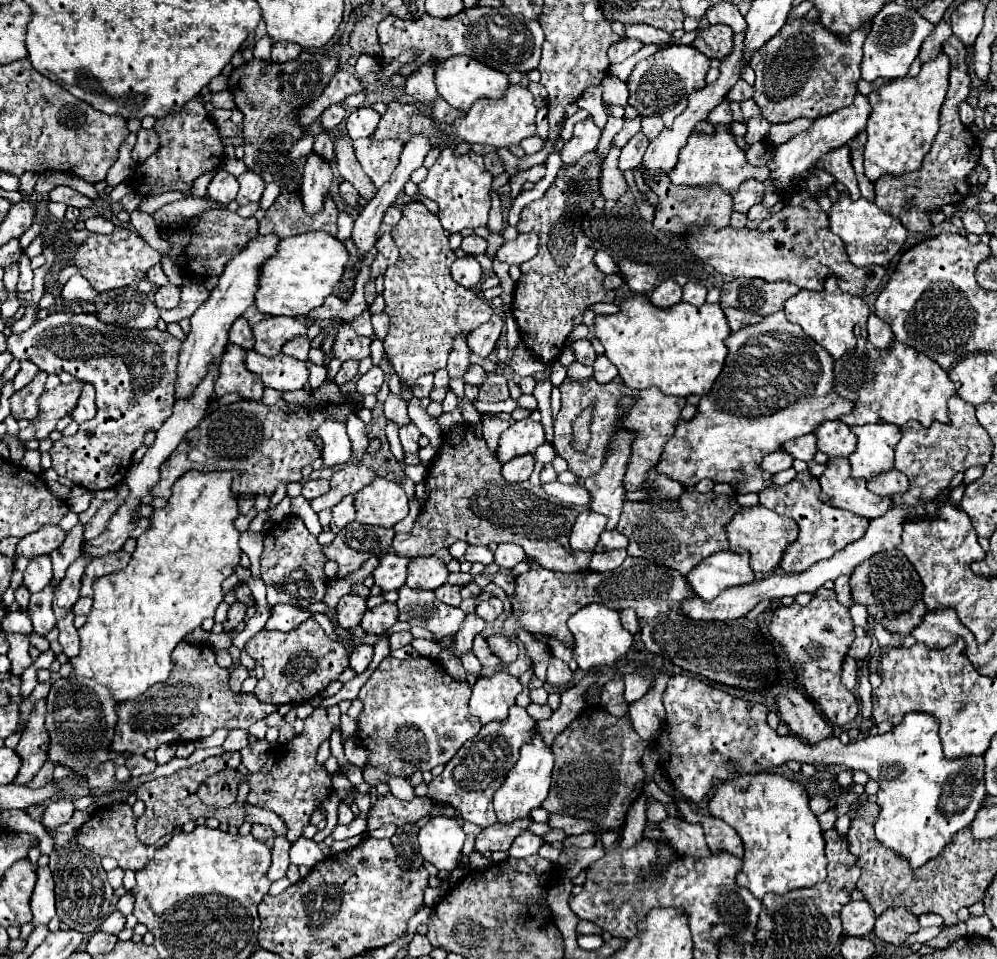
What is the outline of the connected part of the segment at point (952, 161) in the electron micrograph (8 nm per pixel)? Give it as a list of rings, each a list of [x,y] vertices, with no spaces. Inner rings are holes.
[[[949,36],[943,44],[943,52],[951,60],[951,74],[949,74],[949,92],[941,108],[939,118],[939,134],[933,140],[931,152],[925,156],[921,170],[905,174],[901,178],[881,178],[881,182],[875,184],[875,204],[885,210],[887,214],[893,214],[909,232],[929,232],[933,228],[931,214],[941,210],[941,206],[947,204],[961,204],[969,194],[971,186],[967,182],[967,176],[975,170],[981,158],[981,146],[977,136],[963,126],[959,120],[959,102],[963,102],[969,94],[969,66],[967,66],[967,48],[959,42],[957,36]],[[911,202],[911,208],[905,208],[905,204]]]

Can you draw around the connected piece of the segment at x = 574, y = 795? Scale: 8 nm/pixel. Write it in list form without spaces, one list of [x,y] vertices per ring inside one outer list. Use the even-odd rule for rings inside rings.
[[[601,706],[581,714],[565,732],[561,732],[551,750],[555,756],[551,790],[543,808],[547,812],[565,812],[577,818],[589,818],[603,830],[617,830],[635,798],[643,794],[641,756],[647,742],[633,730],[629,718],[615,718]]]

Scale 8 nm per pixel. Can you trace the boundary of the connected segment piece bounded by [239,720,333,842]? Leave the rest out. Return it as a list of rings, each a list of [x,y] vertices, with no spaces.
[[[305,720],[303,732],[299,736],[295,736],[291,742],[273,748],[269,762],[259,772],[249,774],[247,778],[239,776],[239,784],[247,782],[251,788],[247,794],[247,802],[251,806],[271,810],[285,820],[285,824],[289,826],[289,834],[287,834],[289,842],[295,842],[303,834],[303,828],[309,824],[311,812],[321,806],[325,796],[331,794],[333,776],[327,774],[325,766],[319,766],[315,762],[319,744],[321,744],[321,740],[315,740],[315,736],[309,734],[307,720]]]

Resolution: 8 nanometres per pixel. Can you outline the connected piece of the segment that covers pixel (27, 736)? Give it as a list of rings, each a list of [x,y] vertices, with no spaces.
[[[37,700],[33,710],[31,710],[31,716],[29,716],[29,722],[27,722],[27,728],[23,730],[21,734],[21,740],[15,748],[15,752],[21,756],[23,760],[23,766],[15,778],[15,784],[27,784],[35,774],[37,770],[43,766],[43,762],[47,760],[47,748],[49,748],[49,734],[43,726],[45,722],[45,700]]]

